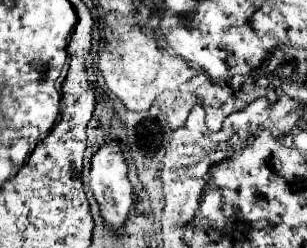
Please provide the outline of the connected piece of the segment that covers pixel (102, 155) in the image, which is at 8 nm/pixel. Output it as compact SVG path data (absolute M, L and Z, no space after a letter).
M104 142L96 154L92 156L92 168L90 168L90 188L94 192L94 198L98 200L100 208L102 208L102 216L104 220L110 224L110 228L118 230L124 226L126 216L130 212L132 206L132 184L128 180L128 166L124 160L124 154L120 150L118 142Z

